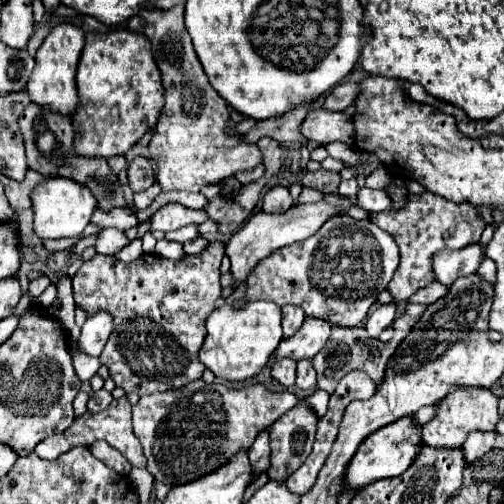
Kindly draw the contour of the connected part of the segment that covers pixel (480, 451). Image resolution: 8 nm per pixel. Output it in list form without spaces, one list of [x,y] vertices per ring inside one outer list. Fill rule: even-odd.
[[[479,429],[473,431],[473,433],[469,433],[469,437],[467,437],[465,445],[463,445],[467,463],[473,463],[475,459],[479,459],[479,457],[485,455],[487,451],[491,451],[493,445],[495,445],[497,435],[499,435],[497,431],[493,431],[493,433],[481,433]]]

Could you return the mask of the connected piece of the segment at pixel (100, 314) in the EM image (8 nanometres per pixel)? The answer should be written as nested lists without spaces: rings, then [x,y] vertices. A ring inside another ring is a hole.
[[[97,311],[81,327],[79,347],[89,355],[99,357],[105,347],[105,341],[109,339],[111,333],[113,333],[113,315],[105,313],[105,311]]]

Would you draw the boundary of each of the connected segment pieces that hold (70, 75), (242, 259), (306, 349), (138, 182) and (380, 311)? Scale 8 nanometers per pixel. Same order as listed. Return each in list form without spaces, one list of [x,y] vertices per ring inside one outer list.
[[[59,23],[49,31],[49,35],[43,39],[35,55],[35,69],[27,83],[27,93],[33,103],[43,105],[45,109],[51,111],[59,111],[63,115],[73,113],[79,101],[75,89],[75,71],[77,71],[83,43],[85,43],[85,31],[73,23]]]
[[[325,201],[319,203],[307,203],[307,205],[297,205],[287,209],[285,213],[279,215],[269,215],[269,213],[255,213],[249,217],[247,223],[243,223],[227,241],[225,245],[225,253],[231,259],[231,273],[233,273],[233,285],[237,281],[247,279],[247,273],[253,269],[253,265],[257,265],[261,259],[265,259],[269,253],[273,253],[275,249],[281,249],[285,245],[303,241],[307,237],[311,237],[329,217],[333,217],[335,213],[347,213],[355,219],[367,219],[369,213],[365,213],[365,209],[361,209],[359,205],[351,205],[349,209],[341,209],[335,205],[329,205]]]
[[[307,317],[303,327],[289,339],[283,339],[275,351],[275,357],[291,357],[295,361],[305,357],[315,357],[319,353],[333,331],[333,325],[327,321],[319,321],[315,317]]]
[[[135,157],[129,167],[127,167],[127,179],[129,179],[129,189],[133,193],[145,191],[155,183],[155,167],[149,157]]]
[[[395,303],[379,305],[379,307],[371,313],[371,317],[367,319],[367,323],[365,323],[367,335],[377,339],[377,337],[381,335],[381,331],[393,323],[393,319],[395,319]]]

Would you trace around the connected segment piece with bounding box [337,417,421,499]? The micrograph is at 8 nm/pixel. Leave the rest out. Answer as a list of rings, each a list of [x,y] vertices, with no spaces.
[[[411,417],[399,419],[397,423],[391,423],[375,433],[371,433],[357,449],[357,453],[353,455],[353,459],[349,461],[347,469],[345,469],[345,481],[343,481],[343,489],[337,495],[337,499],[341,499],[347,491],[357,491],[373,481],[379,479],[387,479],[387,477],[397,477],[403,471],[409,469],[409,465],[413,463],[415,455],[419,453],[419,445],[421,445],[421,435],[419,435],[419,425],[415,425],[415,421]]]

